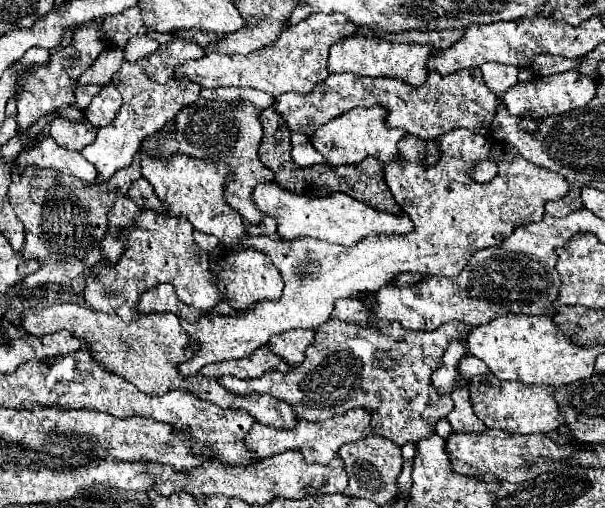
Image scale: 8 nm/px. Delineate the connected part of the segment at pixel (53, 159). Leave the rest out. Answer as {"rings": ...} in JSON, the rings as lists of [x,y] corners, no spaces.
{"rings":[[[49,135],[39,137],[37,147],[23,151],[17,157],[19,165],[35,165],[35,167],[49,167],[61,173],[71,173],[87,183],[93,183],[97,177],[97,169],[83,159],[81,153],[69,151],[59,147]]]}

